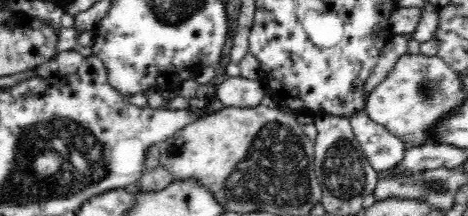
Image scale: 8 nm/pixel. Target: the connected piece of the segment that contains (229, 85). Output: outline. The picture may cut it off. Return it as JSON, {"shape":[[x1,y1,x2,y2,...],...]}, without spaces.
{"shape":[[230,77,215,89,215,97,223,107,256,107,264,97,264,86,260,80]]}

